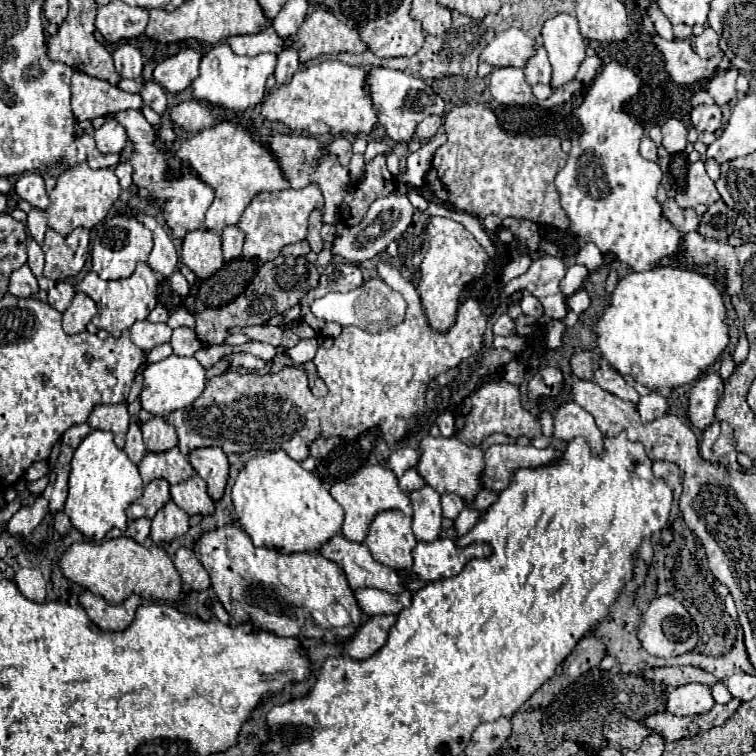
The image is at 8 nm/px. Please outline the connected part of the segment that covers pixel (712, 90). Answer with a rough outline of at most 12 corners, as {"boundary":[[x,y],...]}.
{"boundary":[[729,68],[709,80],[707,90],[717,106],[731,102],[739,70]]}

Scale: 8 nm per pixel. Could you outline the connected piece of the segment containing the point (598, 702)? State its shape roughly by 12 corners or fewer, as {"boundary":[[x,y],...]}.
{"boundary":[[593,668],[543,710],[549,748],[609,746],[611,710],[659,714],[667,684]]}

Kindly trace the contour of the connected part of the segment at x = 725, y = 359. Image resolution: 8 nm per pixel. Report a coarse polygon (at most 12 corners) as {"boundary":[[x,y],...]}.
{"boundary":[[723,354],[719,360],[719,374],[723,380],[735,370],[731,354]]}

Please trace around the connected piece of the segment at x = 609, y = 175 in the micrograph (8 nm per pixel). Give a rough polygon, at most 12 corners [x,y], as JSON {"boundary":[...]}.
{"boundary":[[601,66],[555,186],[579,246],[633,270],[679,260],[661,168],[623,112],[641,78]]}

